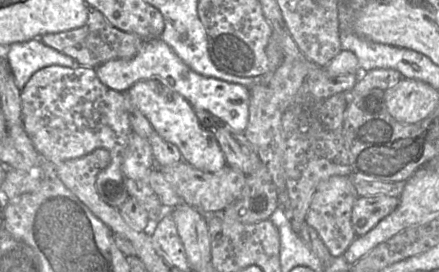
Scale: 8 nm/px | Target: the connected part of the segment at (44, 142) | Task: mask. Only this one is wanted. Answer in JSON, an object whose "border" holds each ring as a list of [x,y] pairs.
{"border":[[[50,65],[36,71],[21,89],[21,107],[23,128],[44,162],[55,165],[83,157],[96,149],[104,149],[109,153],[110,162],[96,178],[95,186],[100,198],[115,208],[121,207],[130,198],[121,172],[125,147],[131,133],[124,92],[105,86],[94,68],[83,65],[78,67]]]}

